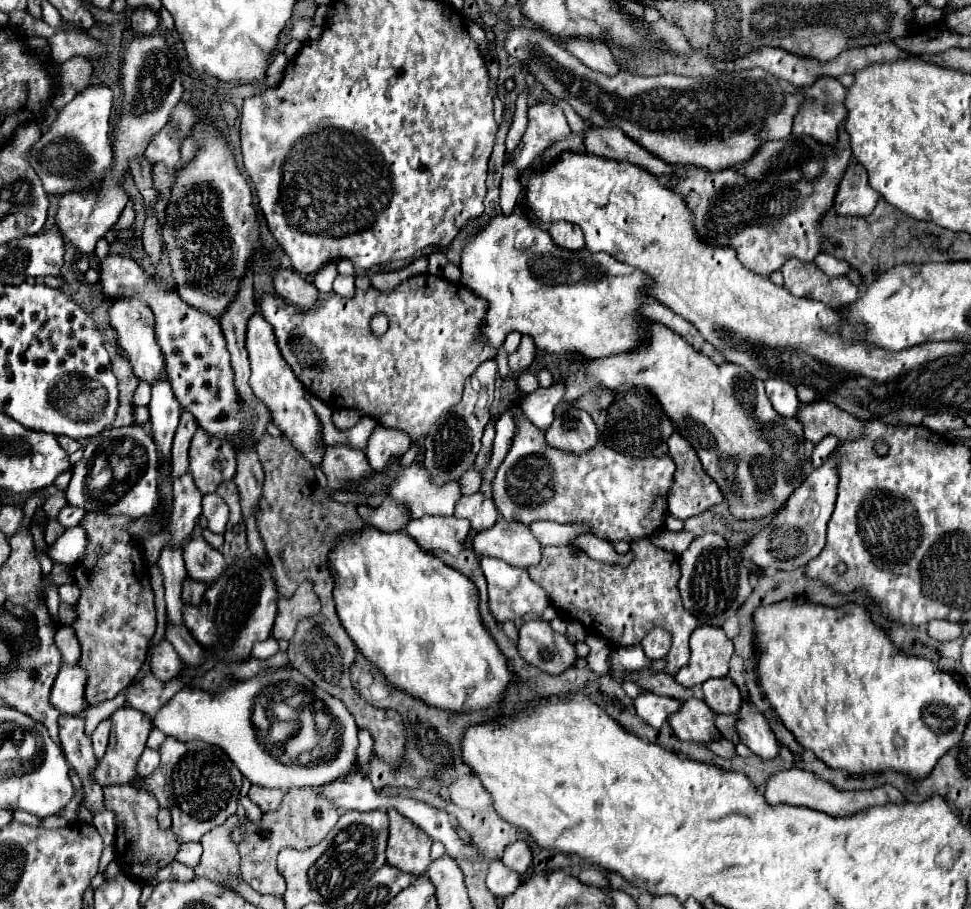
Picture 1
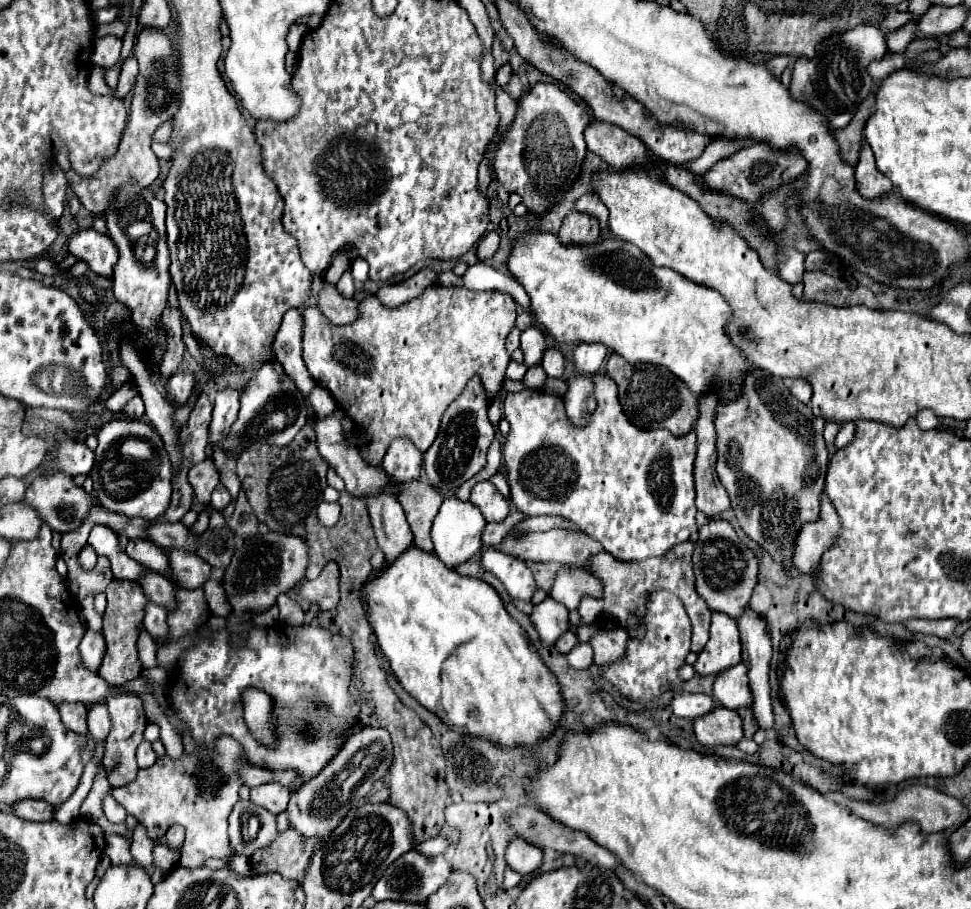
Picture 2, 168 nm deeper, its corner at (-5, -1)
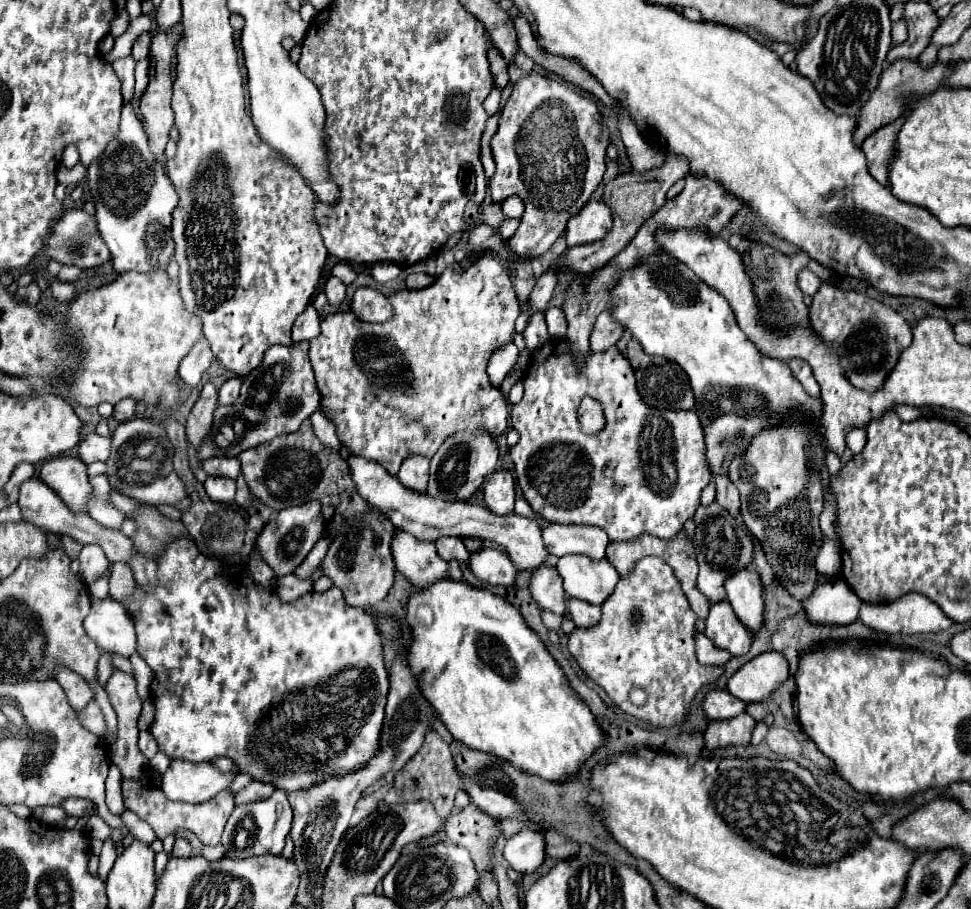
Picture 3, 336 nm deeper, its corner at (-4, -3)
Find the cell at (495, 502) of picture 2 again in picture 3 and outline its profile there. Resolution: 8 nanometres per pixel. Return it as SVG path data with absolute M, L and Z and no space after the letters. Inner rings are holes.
M497 469L483 485L483 497L487 507L497 515L509 515L515 507L515 473L511 469Z

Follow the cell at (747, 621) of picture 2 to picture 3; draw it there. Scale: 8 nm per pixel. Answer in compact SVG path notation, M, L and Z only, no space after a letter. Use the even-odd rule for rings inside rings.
M753 569L737 571L725 579L725 591L741 623L757 633L763 623L763 583L759 575Z

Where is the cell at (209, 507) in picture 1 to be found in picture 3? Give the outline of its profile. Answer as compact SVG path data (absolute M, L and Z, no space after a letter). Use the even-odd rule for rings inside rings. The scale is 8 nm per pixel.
M207 477L207 495L217 503L231 503L235 499L235 481L227 477Z

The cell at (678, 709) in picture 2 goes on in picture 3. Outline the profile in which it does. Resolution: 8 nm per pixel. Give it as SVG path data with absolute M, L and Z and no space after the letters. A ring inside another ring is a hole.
M711 691L705 697L705 711L711 719L731 719L741 715L745 711L747 703L741 703L741 699L735 699L729 695L729 691Z

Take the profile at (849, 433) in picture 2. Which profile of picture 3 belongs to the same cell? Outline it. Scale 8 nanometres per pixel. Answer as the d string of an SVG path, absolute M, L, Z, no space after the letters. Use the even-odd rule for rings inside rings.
M857 427L853 431L849 431L847 435L847 449L851 449L853 453L859 453L867 443L867 431L865 427Z

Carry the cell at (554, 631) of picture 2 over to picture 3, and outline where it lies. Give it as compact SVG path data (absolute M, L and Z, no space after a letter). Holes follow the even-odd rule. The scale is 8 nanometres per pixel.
M551 565L537 567L533 571L529 589L541 609L551 609L557 615L563 615L567 611L567 599L565 599L561 575L557 575L557 567Z

